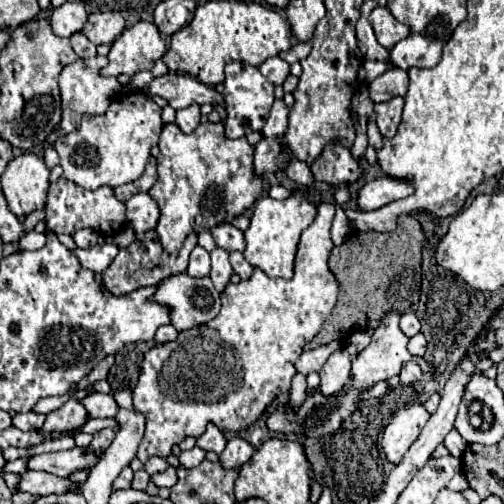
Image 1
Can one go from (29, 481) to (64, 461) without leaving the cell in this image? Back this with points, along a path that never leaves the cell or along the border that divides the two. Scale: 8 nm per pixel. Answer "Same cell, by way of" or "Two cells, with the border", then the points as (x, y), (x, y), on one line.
Two cells, with the border (27, 470), (55, 474), (60, 478), (68, 477)

